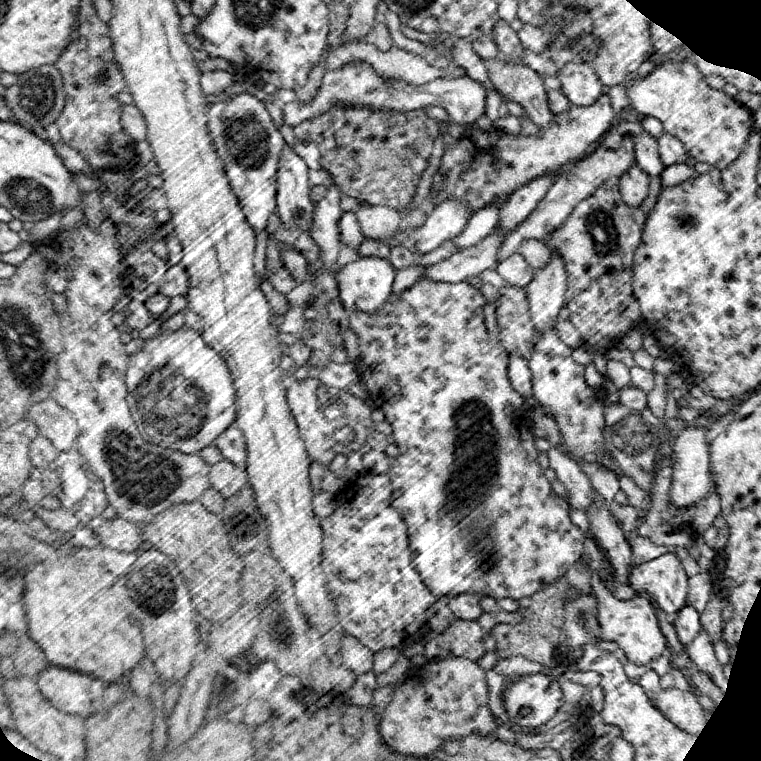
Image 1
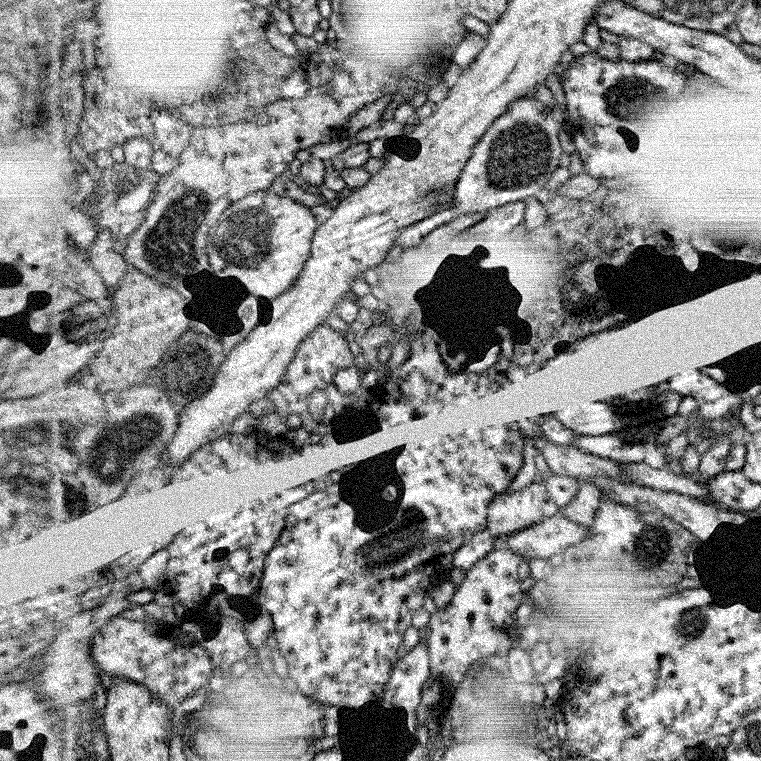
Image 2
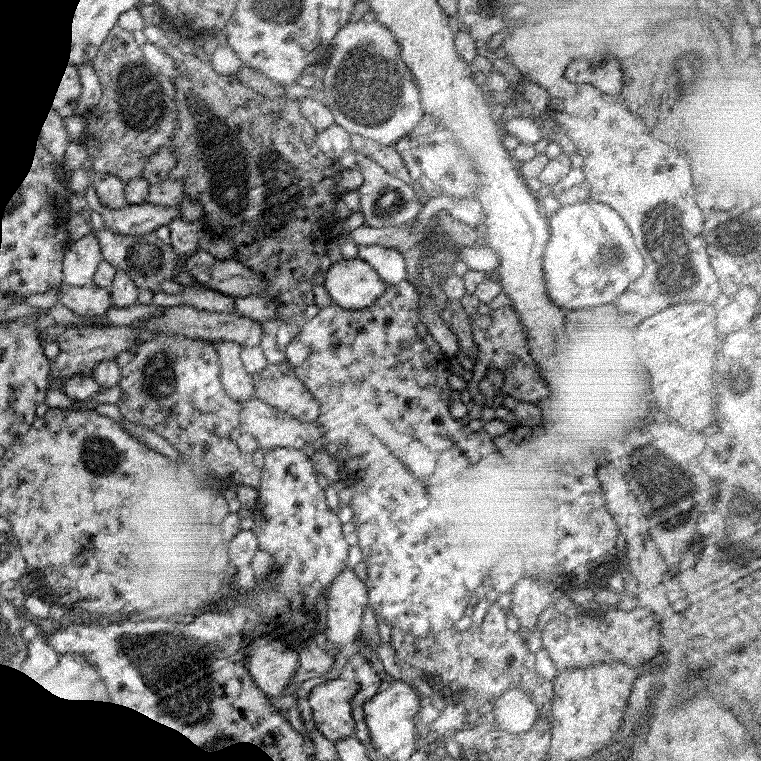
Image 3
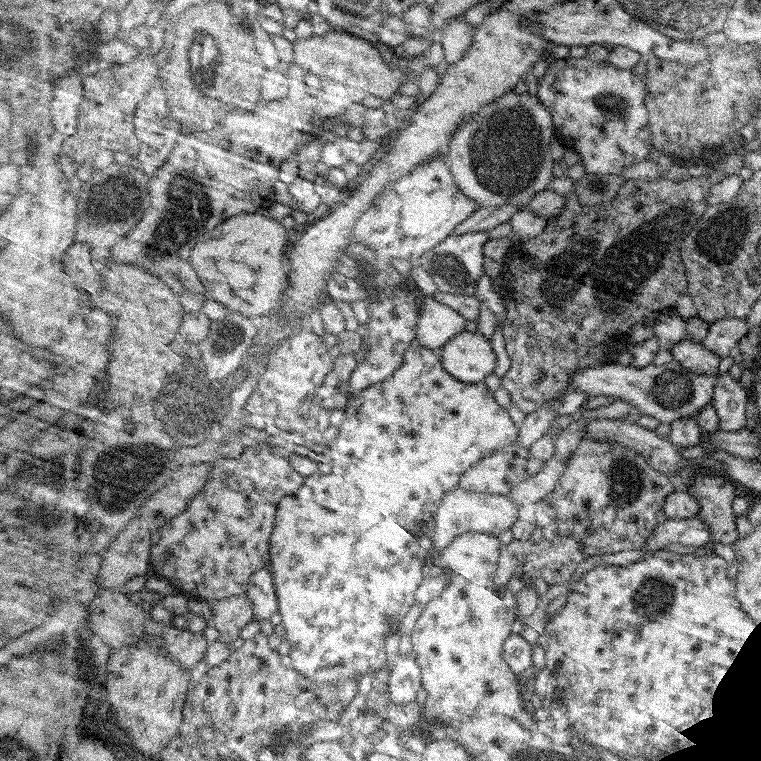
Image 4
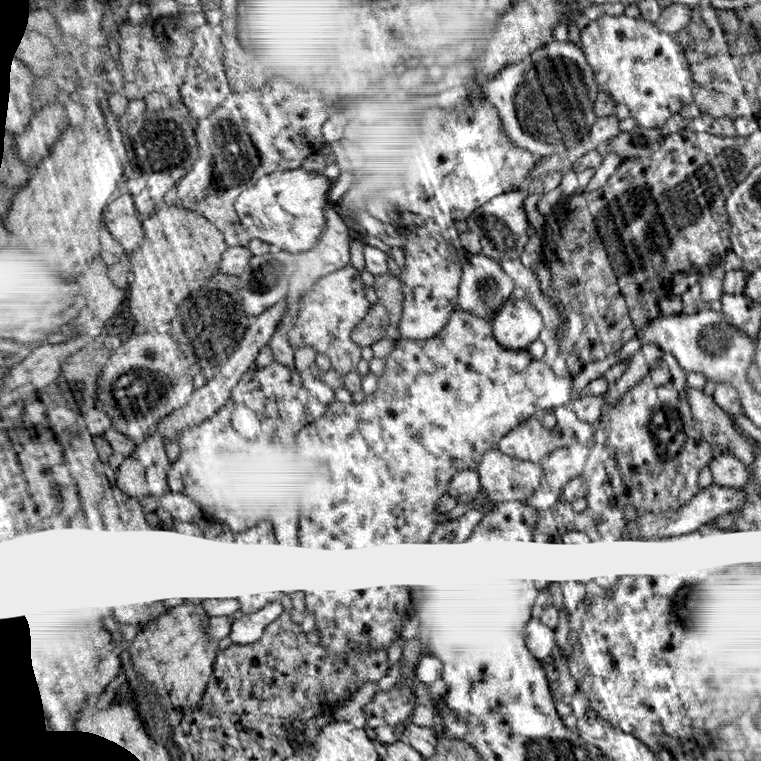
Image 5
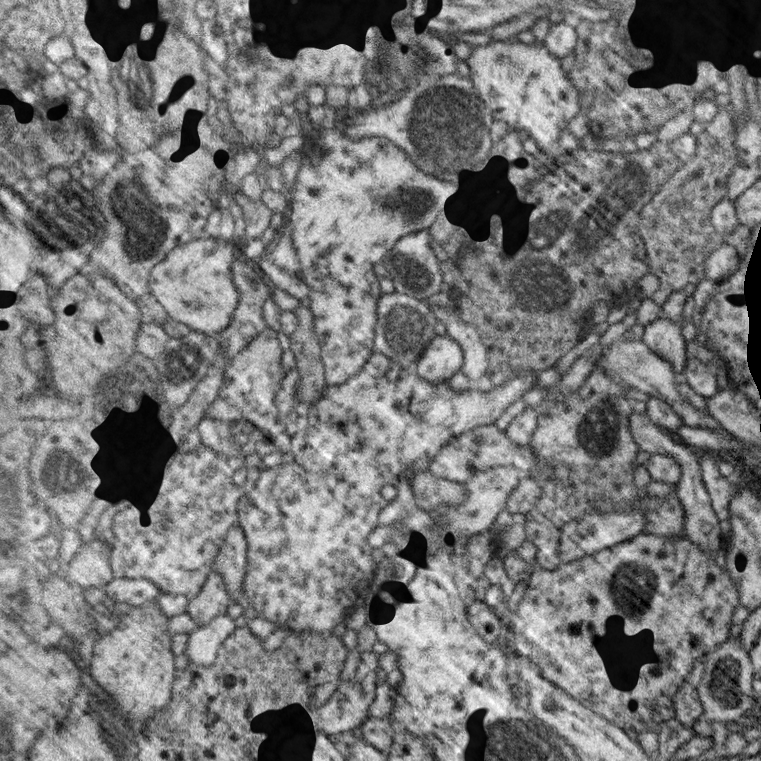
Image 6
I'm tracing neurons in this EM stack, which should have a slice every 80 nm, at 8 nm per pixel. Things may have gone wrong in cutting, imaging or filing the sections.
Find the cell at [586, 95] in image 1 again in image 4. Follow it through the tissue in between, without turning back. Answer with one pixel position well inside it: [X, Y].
[730, 399]

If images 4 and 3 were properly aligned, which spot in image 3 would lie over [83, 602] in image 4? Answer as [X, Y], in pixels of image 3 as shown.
[674, 620]

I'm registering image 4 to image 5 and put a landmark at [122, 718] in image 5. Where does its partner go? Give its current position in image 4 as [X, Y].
[102, 739]

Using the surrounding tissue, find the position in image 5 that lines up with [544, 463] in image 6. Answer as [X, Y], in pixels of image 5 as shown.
[609, 448]

